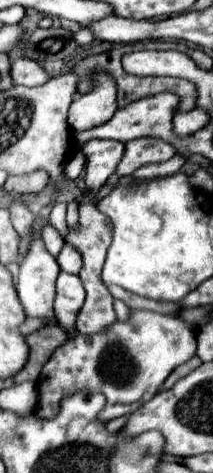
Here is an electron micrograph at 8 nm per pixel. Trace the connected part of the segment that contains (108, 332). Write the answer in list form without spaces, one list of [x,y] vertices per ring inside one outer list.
[[[130,309],[130,317],[126,321],[114,321],[110,327],[106,327],[100,333],[92,335],[78,335],[64,345],[60,345],[48,363],[44,365],[40,377],[38,377],[38,389],[40,389],[40,405],[36,407],[36,413],[40,417],[54,417],[58,411],[58,403],[62,397],[72,395],[82,389],[90,389],[96,393],[102,393],[106,397],[106,407],[100,413],[102,421],[112,421],[116,417],[122,417],[126,413],[136,411],[146,401],[150,401],[164,385],[168,375],[184,365],[188,359],[196,355],[196,327],[186,323],[184,319],[176,315],[162,315],[142,309]]]

